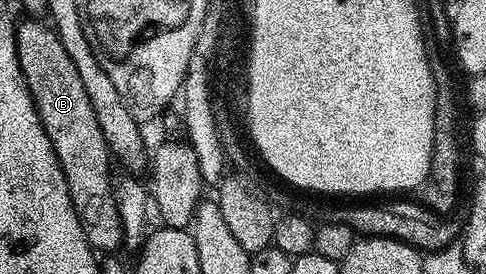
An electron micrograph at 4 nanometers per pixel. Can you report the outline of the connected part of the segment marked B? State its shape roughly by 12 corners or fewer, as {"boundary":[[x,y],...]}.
{"boundary":[[48,23],[16,25],[21,73],[87,242],[126,234],[109,143]]}

